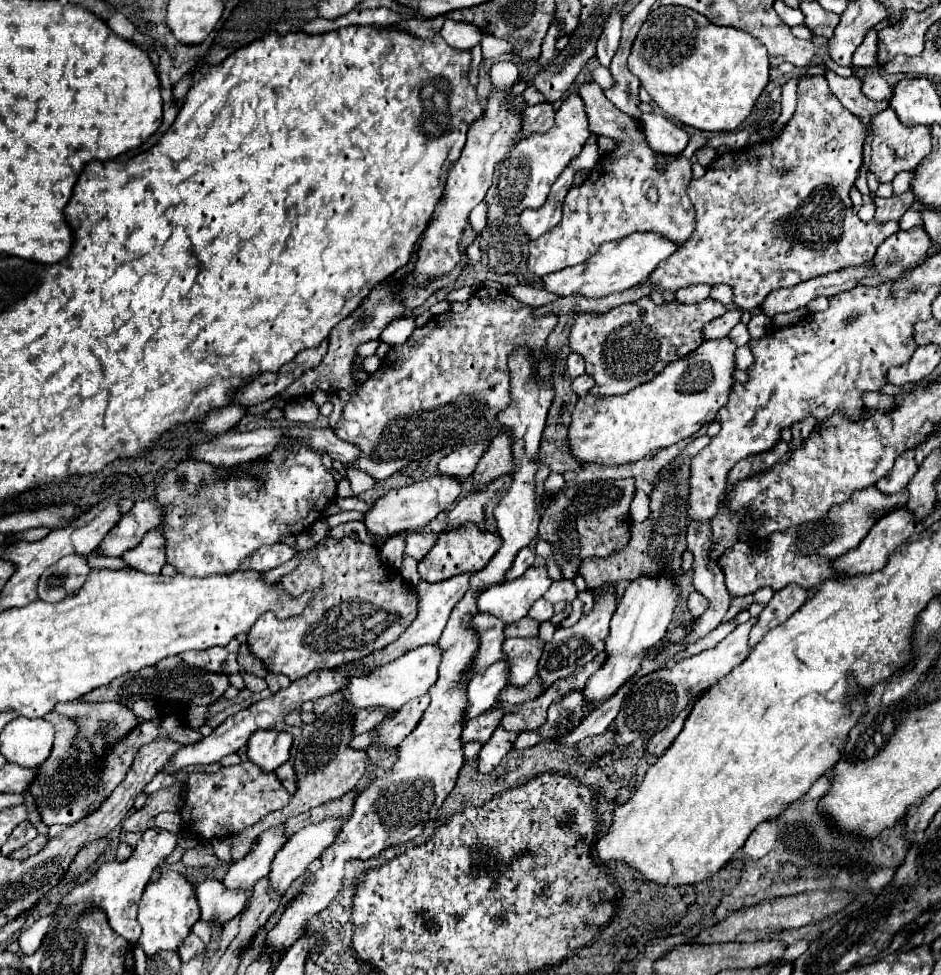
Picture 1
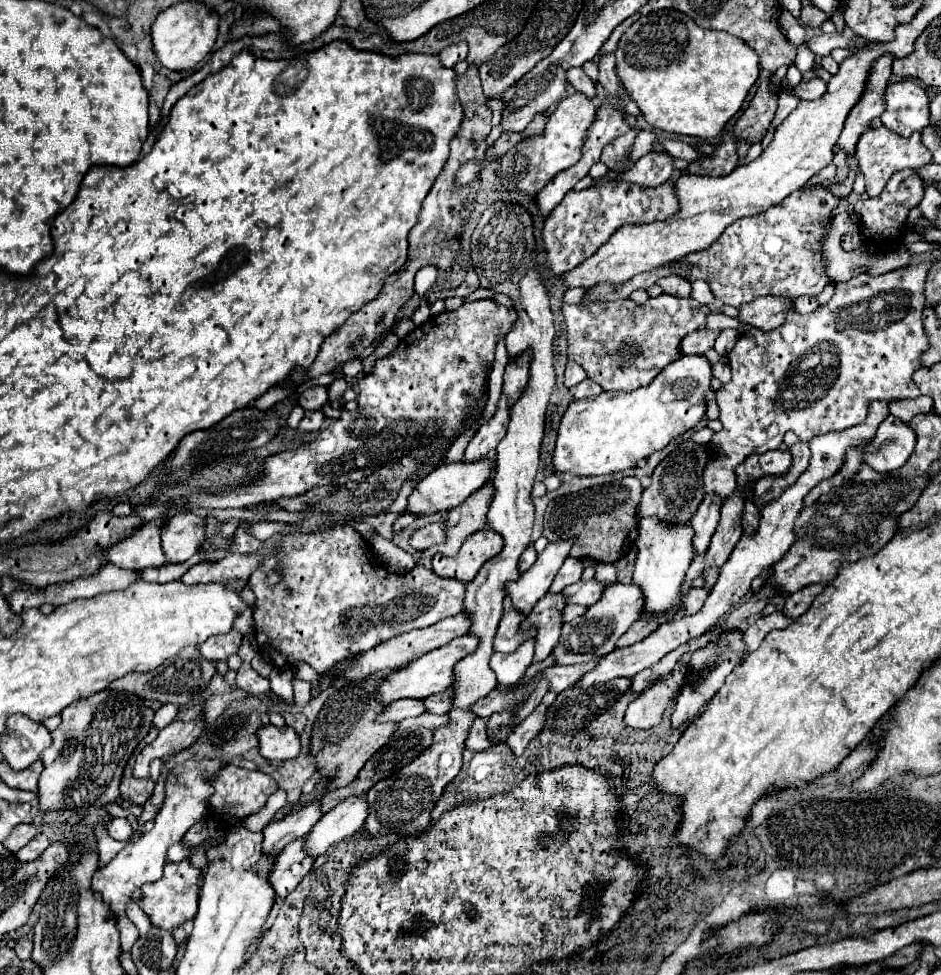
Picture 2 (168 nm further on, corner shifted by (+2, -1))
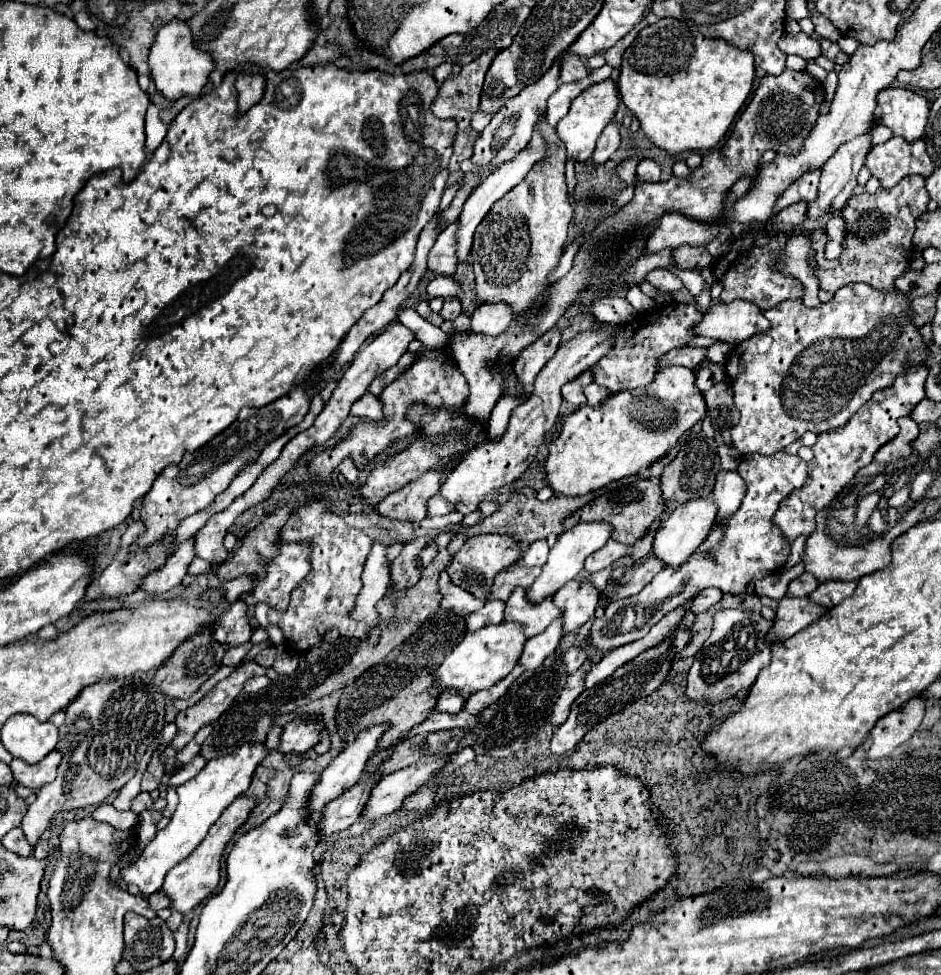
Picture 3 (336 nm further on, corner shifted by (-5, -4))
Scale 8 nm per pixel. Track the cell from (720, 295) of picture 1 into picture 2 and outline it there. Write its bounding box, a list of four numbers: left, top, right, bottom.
[692,281,714,305]

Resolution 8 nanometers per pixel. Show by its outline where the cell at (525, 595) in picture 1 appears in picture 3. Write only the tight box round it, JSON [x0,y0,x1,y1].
[527,522,611,602]

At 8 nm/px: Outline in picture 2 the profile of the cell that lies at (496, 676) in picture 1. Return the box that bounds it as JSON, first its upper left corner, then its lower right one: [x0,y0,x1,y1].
[490,639,534,687]

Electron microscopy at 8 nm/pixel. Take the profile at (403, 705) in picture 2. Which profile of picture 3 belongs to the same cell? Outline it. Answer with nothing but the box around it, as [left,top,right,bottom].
[435,690,465,714]

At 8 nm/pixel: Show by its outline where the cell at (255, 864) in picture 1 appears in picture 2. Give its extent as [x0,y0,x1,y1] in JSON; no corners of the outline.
[264,799,322,853]

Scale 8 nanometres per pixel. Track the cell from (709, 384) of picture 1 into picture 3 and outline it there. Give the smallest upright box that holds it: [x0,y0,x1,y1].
[545,366,707,496]

